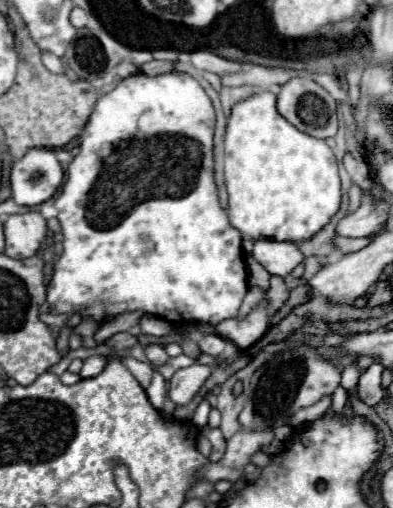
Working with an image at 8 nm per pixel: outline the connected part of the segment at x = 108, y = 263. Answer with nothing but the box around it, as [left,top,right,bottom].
[47,71,247,325]

